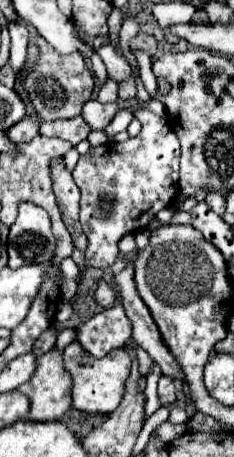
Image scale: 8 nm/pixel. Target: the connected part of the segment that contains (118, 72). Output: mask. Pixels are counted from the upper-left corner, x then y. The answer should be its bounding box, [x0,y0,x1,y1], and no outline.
[95,45,131,83]

